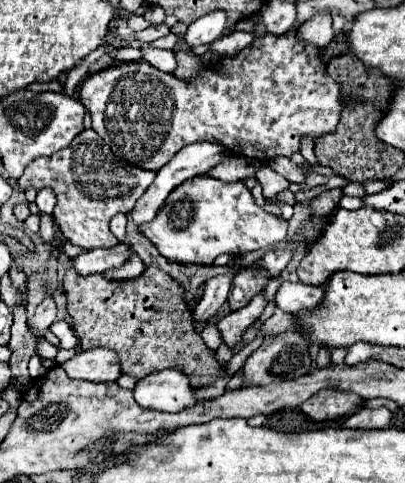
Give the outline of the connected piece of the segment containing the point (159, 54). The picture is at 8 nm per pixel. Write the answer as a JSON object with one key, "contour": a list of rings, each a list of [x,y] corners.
{"contour":[[[143,43],[141,53],[143,53],[143,59],[145,59],[149,65],[153,65],[153,67],[157,67],[157,69],[165,71],[165,73],[173,73],[173,71],[175,71],[175,67],[177,67],[173,51],[157,49],[157,47],[151,47],[149,43]]]}

